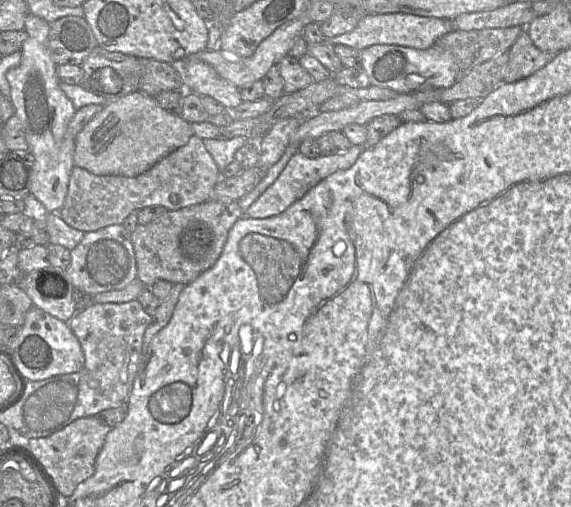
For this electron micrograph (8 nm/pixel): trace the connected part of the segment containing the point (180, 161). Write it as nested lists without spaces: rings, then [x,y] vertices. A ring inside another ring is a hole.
[[[193,135],[189,142],[166,157],[150,170],[137,177],[97,176],[74,167],[68,193],[59,214],[70,227],[84,233],[121,225],[133,212],[151,206],[162,206],[168,211],[197,205],[210,200],[211,191],[221,179],[221,171],[206,150],[203,140]]]

